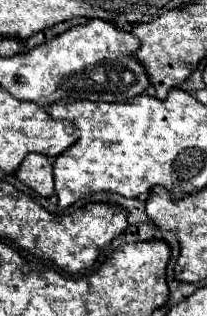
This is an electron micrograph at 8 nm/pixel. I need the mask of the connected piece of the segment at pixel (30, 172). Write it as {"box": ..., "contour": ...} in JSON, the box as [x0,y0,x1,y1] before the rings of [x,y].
{"box":[16,154,54,196],"contour":[[[28,154],[16,170],[16,178],[32,188],[38,196],[52,196],[54,192],[52,160],[42,154]]]}

